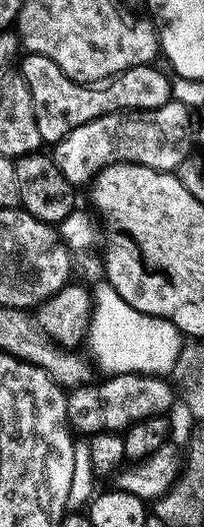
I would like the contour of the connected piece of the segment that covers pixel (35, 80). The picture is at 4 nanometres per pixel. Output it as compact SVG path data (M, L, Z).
M28 54L19 61L18 74L26 82L26 86L30 86L30 98L34 102L34 122L38 122L40 139L45 145L54 146L62 138L66 138L70 130L78 130L78 126L86 126L86 122L94 122L94 118L109 116L111 112L145 112L158 106L166 106L166 102L174 96L172 84L168 81L169 73L167 71L164 73L162 69L156 67L155 63L134 66L120 76L113 76L103 86L93 86L74 82L66 74L62 74L62 70L54 66L50 58L42 54Z

